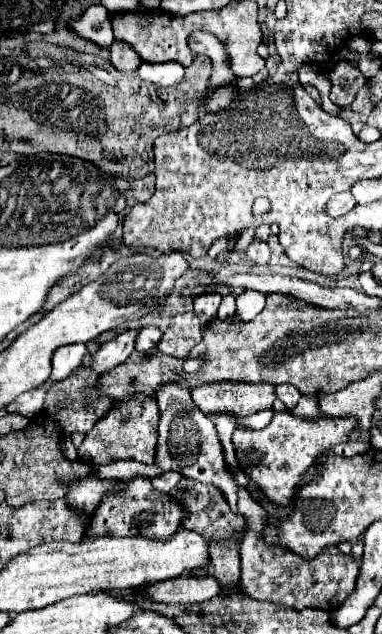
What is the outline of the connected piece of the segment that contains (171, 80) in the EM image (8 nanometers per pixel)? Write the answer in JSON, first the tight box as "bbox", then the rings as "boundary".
{"bbox":[137,63,185,85],"boundary":[[[141,63],[141,67],[137,69],[139,77],[143,81],[155,83],[155,85],[177,85],[183,75],[185,75],[185,67],[179,63],[159,63],[159,65],[151,65],[151,63]]]}

